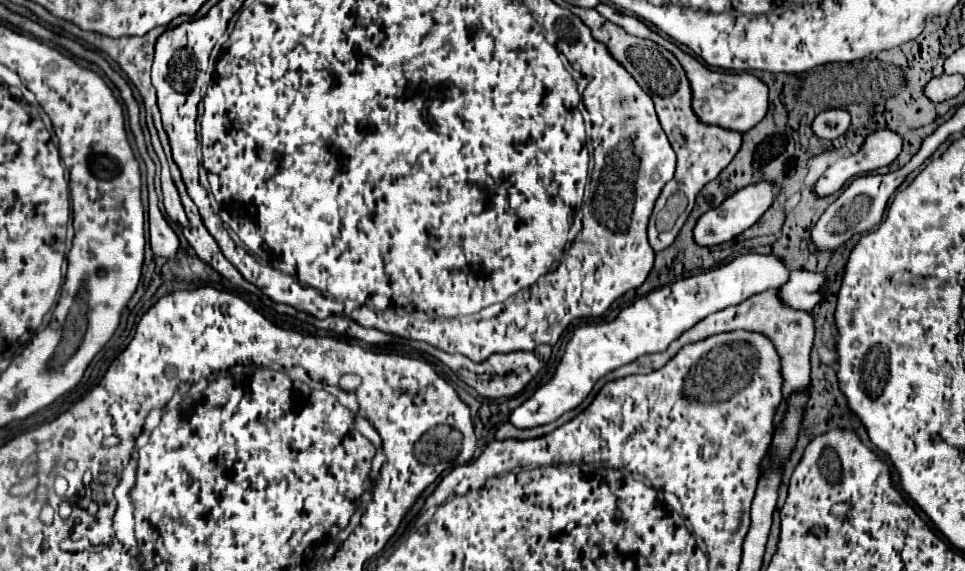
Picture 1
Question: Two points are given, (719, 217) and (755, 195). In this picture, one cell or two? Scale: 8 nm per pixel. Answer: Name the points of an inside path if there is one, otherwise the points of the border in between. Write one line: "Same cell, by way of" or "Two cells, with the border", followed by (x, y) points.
Same cell, by way of (721, 224)

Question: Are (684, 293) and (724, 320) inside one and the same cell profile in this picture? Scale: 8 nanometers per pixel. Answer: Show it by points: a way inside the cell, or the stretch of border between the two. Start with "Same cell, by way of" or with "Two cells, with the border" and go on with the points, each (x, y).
Two cells, with the border (679, 338), (685, 331), (691, 330), (691, 327), (694, 327), (699, 321), (706, 319), (707, 315), (712, 315), (727, 307), (744, 303), (755, 295)

